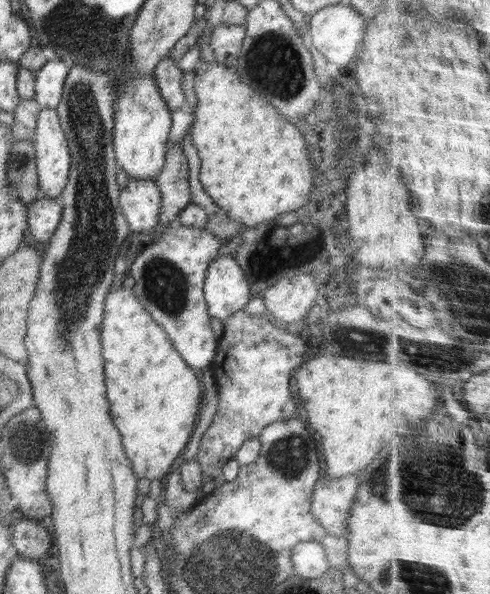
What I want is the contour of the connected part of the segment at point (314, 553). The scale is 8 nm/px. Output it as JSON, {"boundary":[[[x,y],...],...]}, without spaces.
{"boundary":[[[320,541],[298,542],[292,548],[294,571],[301,578],[319,578],[332,571]]]}

